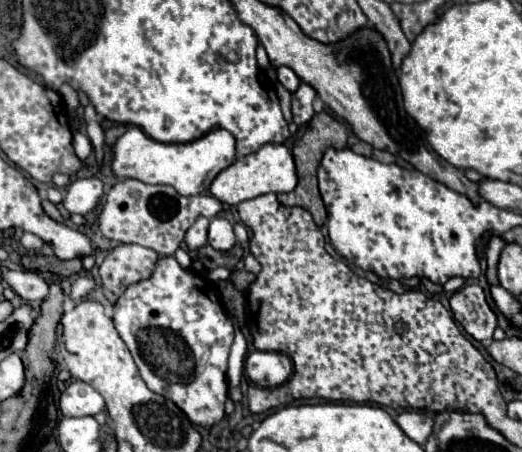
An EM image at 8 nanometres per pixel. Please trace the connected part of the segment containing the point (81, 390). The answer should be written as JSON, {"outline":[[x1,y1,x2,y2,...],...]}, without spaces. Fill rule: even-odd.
{"outline":[[73,380,61,394,59,408,63,416,95,416,105,408,101,394,85,382]]}

